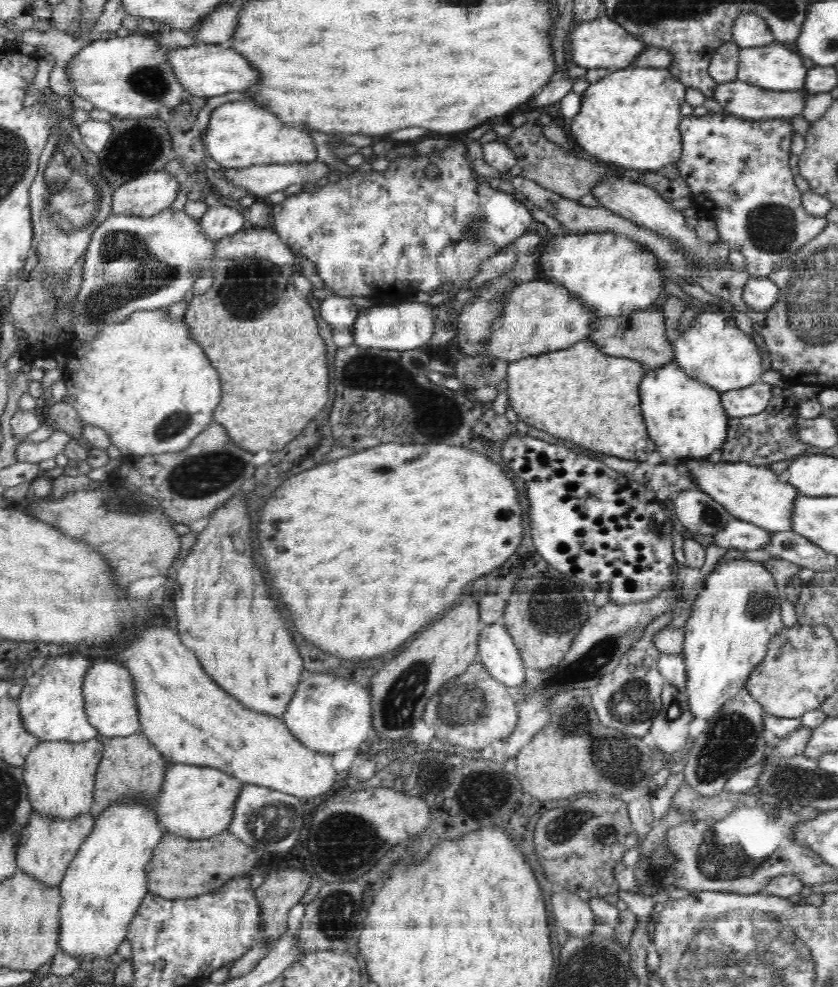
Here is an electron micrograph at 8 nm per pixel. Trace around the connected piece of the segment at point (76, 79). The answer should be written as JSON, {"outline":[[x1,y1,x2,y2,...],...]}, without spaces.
{"outline":[[132,34,128,38,101,38,83,46,65,68,75,94,107,110,112,115,129,119,148,119,158,116,162,104,170,110,182,102,184,87,168,62,166,52,156,46,150,36]]}

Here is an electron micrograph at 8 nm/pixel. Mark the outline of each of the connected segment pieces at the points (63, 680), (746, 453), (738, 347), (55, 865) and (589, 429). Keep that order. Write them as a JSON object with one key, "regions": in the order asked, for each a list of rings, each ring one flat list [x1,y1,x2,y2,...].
{"regions":[[[56,656,27,678,20,694,20,714,26,729,39,742,44,739,81,741,96,738,97,730,87,718,83,692,84,677,92,663,84,656]],[[784,395,772,397,766,410,741,418,729,418,726,448,717,454,718,462,743,462,752,466,770,466,773,463,802,455,810,447,796,440,795,430,801,419,798,416,799,400]],[[700,313,698,318,694,318,694,326,683,331,672,345,675,354,673,362,678,368,684,370,690,378,697,379,720,393,742,389,760,381,762,376,762,359,754,339,732,326,724,314]],[[33,810,20,834,16,859,18,869,27,871,43,883,58,885,76,856,80,844,92,830,94,822,90,811,64,819,60,815,46,815,42,811]],[[584,339,560,350,510,362,505,378,508,383,507,404,528,427,544,430,561,440,575,442,606,456,646,461,656,449,647,433,641,409,640,384,647,372,644,368,644,364,635,359,608,355,598,343]]]}

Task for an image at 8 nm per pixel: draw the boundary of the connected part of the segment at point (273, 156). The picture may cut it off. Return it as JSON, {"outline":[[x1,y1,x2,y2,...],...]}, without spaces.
{"outline":[[244,99,224,103,211,112,202,134,208,157,224,169,242,169,255,165,314,163,317,149,308,132,284,123,278,115,258,103]]}

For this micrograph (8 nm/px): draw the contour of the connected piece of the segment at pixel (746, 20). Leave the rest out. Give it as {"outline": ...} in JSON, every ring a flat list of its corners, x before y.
{"outline":[[746,11,737,16,736,22,733,22,732,38,741,49,776,42,766,19,754,11]]}

